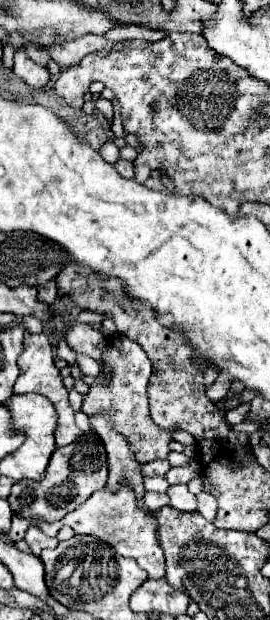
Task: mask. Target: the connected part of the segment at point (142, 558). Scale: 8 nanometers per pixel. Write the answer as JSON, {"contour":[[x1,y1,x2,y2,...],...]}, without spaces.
{"contour":[[122,484,118,490,110,490,108,486,98,490,80,508,70,512,64,520,52,524,46,522,31,522,31,524,38,526,50,537,56,537,62,526,72,526,72,530,76,534,94,536,94,538,110,544,120,556,134,558,148,572,150,578,164,578,164,552,162,552,158,536,156,536,158,522,148,510,138,508,134,488,130,484]]}

